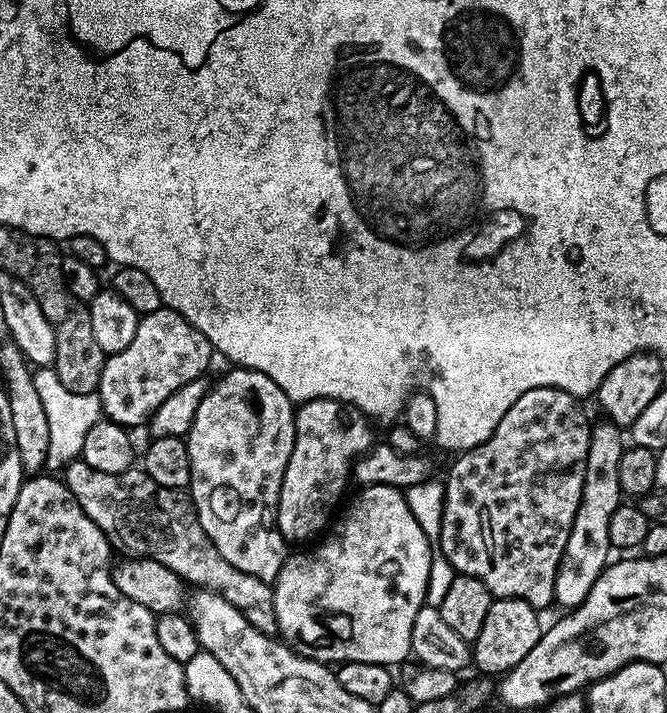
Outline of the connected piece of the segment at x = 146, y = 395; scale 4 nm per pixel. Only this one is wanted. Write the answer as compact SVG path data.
M162 306L141 316L130 346L107 357L102 366L98 395L103 415L115 424L122 424L129 430L135 429L135 424L143 420L145 423L158 410L158 406L174 394L174 390L203 377L212 356L212 343L201 332L194 330L182 314Z

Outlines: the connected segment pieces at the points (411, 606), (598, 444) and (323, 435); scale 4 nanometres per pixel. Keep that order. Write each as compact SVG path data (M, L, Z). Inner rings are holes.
M369 484L359 491L352 505L344 513L339 513L340 521L338 516L331 525L332 536L325 535L319 541L321 544L309 552L289 555L285 559L272 584L276 630L279 639L293 652L320 664L339 666L346 662L374 662L397 666L413 655L411 630L414 618L426 604L424 595L430 578L434 546L426 538L410 506L406 506L401 489L385 484Z
M611 422L603 423L592 428L578 514L574 514L574 526L570 530L570 538L566 538L566 550L562 550L558 574L554 578L554 601L557 605L561 604L561 609L564 610L578 607L586 594L590 594L594 582L598 582L598 578L610 563L608 552L613 551L610 542L610 518L622 502L618 462L622 462L626 440L620 437L621 429L617 425Z
M306 400L296 408L294 450L282 478L280 501L276 507L276 526L285 541L319 537L329 527L348 480L350 484L356 461L374 443L371 426L364 413L338 400Z

